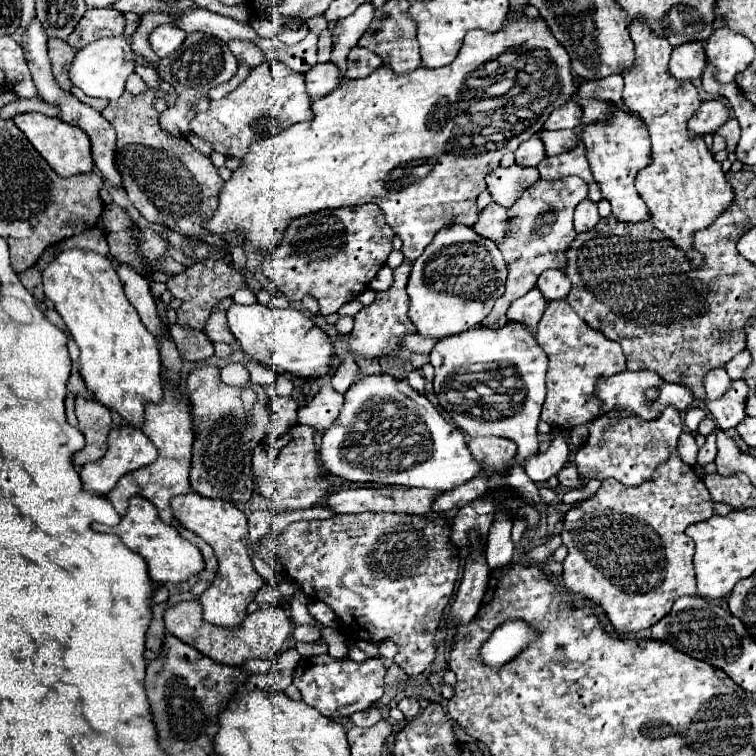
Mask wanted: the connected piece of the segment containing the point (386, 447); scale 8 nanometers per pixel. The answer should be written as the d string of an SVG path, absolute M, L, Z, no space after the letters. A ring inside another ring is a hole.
M378 374L378 376L366 376L352 384L352 388L346 392L346 402L340 410L340 416L336 422L324 432L322 436L322 464L328 474L352 480L352 482L376 482L376 484L396 484L396 486L420 486L420 488L432 488L432 490L452 490L466 480L474 478L480 472L480 464L470 456L466 440L462 432L448 424L444 416L416 390L408 386L406 380L398 380L390 374ZM380 418L380 424L372 430L370 420Z

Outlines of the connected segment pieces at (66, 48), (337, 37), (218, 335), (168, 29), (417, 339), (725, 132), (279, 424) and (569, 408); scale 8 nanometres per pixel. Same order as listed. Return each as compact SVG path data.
M50 38L48 40L48 56L52 62L52 74L56 78L56 82L64 88L70 90L72 82L68 76L68 68L76 56L76 48L72 48L68 42L58 40L58 38Z
M362 4L352 16L336 22L332 30L334 46L332 46L332 62L340 68L340 72L346 72L346 56L348 50L356 46L358 38L364 34L364 30L370 26L370 20L374 16L372 4Z
M218 306L212 310L208 322L206 322L206 328L204 328L206 336L212 340L212 342L226 342L226 344L234 344L234 336L226 324L226 312L220 310Z
M162 24L152 30L148 42L150 42L152 50L156 52L156 56L164 58L164 56L170 56L172 52L176 52L176 48L180 48L184 38L186 38L184 30L176 28L174 24Z
M414 334L414 336L404 336L402 348L410 350L410 352L418 352L418 354L430 354L434 344L436 344L434 338L424 338L420 334Z
M730 118L728 122L724 122L718 130L716 130L718 136L724 136L726 140L726 150L728 152L734 152L736 150L736 144L740 140L740 126L738 126L738 120Z
M272 398L270 400L270 428L268 428L268 442L274 442L282 436L290 426L296 424L296 410L298 404L294 398Z
M552 300L548 302L544 316L540 320L540 326L536 330L536 340L542 346L542 350L548 354L548 372L546 372L546 402L542 406L542 420L548 422L552 428L558 430L572 430L576 426L588 424L590 420L600 416L600 398L596 396L596 384L600 378L610 378L614 374L620 374L626 370L626 358L624 352L620 348L620 344L616 344L614 340L608 340L602 332L596 332L596 328L584 324L584 320L580 320L576 316L576 312L566 304L566 300Z

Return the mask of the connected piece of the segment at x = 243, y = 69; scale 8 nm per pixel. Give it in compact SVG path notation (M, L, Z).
M230 40L228 42L228 48L232 50L232 54L236 56L238 60L238 72L226 82L226 84L220 84L216 88L210 90L210 98L212 100L218 100L218 98L224 98L228 92L232 92L248 74L252 68L260 66L264 60L266 60L266 54L262 48L258 48L254 42L246 42L246 40Z

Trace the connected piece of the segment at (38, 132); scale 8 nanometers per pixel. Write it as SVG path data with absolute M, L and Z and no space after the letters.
M34 112L14 116L12 120L26 134L26 138L34 144L34 148L42 154L42 158L54 168L56 174L68 178L74 174L90 172L94 168L88 134L80 132L80 128L76 128L72 124L64 124L60 118L48 118L44 114L34 114Z

